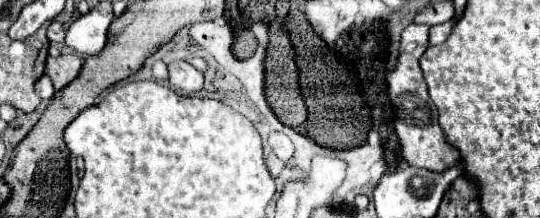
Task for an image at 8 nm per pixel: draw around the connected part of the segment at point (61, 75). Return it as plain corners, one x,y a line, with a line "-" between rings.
67,53
59,57
47,57
45,75
51,77
55,91
61,91
67,83
71,83
83,67
83,57
77,53

